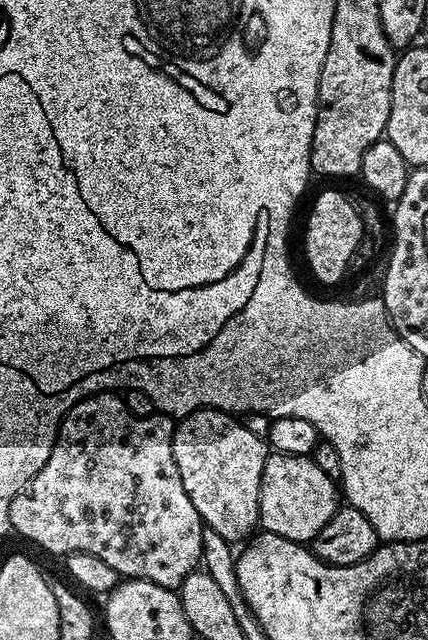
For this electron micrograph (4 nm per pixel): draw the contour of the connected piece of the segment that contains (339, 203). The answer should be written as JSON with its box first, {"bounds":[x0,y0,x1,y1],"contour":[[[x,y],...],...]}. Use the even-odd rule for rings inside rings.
{"bounds":[305,191,365,287],"contour":[[[325,191],[321,196],[318,197],[317,200],[313,203],[313,208],[309,211],[309,220],[305,223],[305,259],[309,262],[309,271],[314,275],[315,278],[318,279],[319,282],[322,283],[325,287],[333,287],[337,282],[340,281],[341,278],[345,275],[345,270],[350,270],[353,257],[357,254],[357,246],[359,245],[359,241],[362,237],[365,236],[365,226],[363,225],[363,221],[361,220],[361,215],[357,211],[356,202],[351,198],[348,199],[347,196],[344,195],[341,191]]]}

